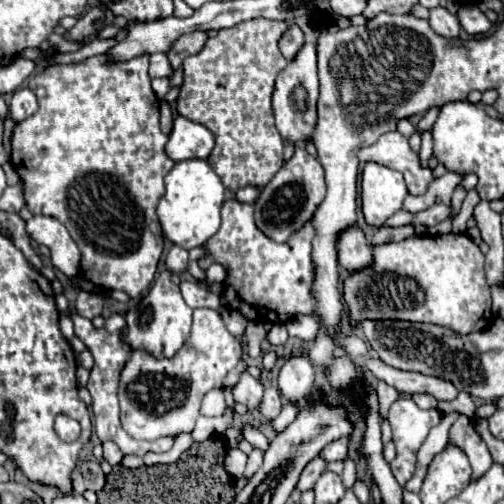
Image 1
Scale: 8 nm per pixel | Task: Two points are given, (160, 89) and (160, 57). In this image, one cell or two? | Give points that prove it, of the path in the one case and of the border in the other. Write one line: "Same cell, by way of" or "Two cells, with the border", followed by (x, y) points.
Two cells, with the border (152, 79), (156, 77), (165, 77), (170, 79)

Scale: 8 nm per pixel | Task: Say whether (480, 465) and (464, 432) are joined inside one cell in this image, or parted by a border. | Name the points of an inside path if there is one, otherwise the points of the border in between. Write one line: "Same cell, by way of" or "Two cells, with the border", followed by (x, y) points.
Same cell, by way of (472, 449)

